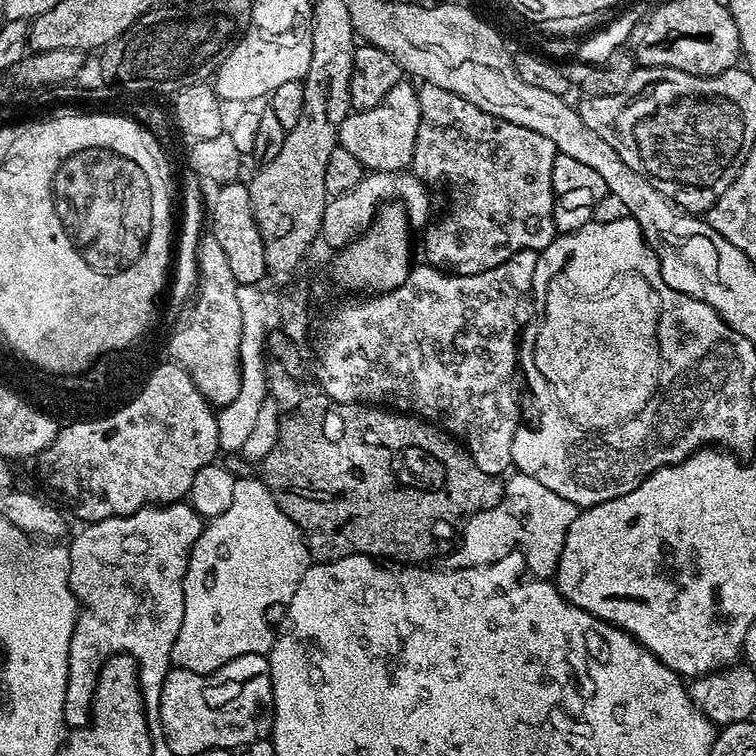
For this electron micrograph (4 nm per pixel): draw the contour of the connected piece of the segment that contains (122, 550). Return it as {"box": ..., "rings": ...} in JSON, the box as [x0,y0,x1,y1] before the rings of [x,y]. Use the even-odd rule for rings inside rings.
{"box":[64,502,206,729],"rings":[[[177,502],[175,504],[153,504],[139,508],[134,514],[125,516],[111,516],[105,520],[99,520],[93,524],[85,523],[84,528],[72,540],[72,545],[67,545],[66,556],[68,559],[68,586],[76,595],[79,605],[76,614],[74,634],[70,634],[70,654],[68,655],[68,677],[66,678],[66,702],[64,703],[64,723],[69,729],[84,728],[88,724],[88,718],[92,715],[92,699],[96,689],[96,676],[102,670],[102,666],[110,656],[116,656],[119,652],[128,652],[136,660],[140,668],[140,689],[144,695],[144,707],[149,713],[156,714],[160,711],[160,699],[162,698],[162,682],[166,682],[168,669],[173,667],[172,651],[174,642],[178,638],[178,630],[182,630],[182,614],[184,613],[184,575],[186,574],[188,559],[192,557],[192,547],[206,527],[206,520],[195,511],[191,503]]]}

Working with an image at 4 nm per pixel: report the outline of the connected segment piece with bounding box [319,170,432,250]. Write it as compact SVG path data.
M410 170L402 172L368 172L360 179L354 190L346 190L346 194L338 194L329 199L326 210L322 214L322 226L319 239L325 240L333 250L344 248L351 240L355 240L376 217L376 209L385 202L399 202L404 205L409 225L420 230L429 223L428 211L432 208L432 200L428 197L429 185Z

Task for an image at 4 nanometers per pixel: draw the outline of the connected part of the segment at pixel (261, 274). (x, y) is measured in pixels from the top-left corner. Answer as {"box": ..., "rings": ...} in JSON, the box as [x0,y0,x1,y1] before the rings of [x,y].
{"box":[210,183,268,285],"rings":[[[247,183],[221,184],[215,189],[216,197],[210,200],[210,235],[218,238],[218,243],[222,246],[222,251],[226,254],[230,270],[238,283],[259,285],[260,279],[268,276],[266,266],[266,246],[262,246],[262,234],[258,230],[258,222],[254,218],[254,210],[250,202]]]}

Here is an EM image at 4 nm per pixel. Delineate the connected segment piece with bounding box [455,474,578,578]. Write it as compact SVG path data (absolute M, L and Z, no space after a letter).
M509 475L504 485L504 497L498 506L468 517L463 525L464 541L456 552L455 563L461 568L468 568L471 564L492 564L519 550L530 561L531 571L537 577L551 577L577 511L574 502L558 498L558 494L554 494L554 490L546 490L542 482L529 476Z

